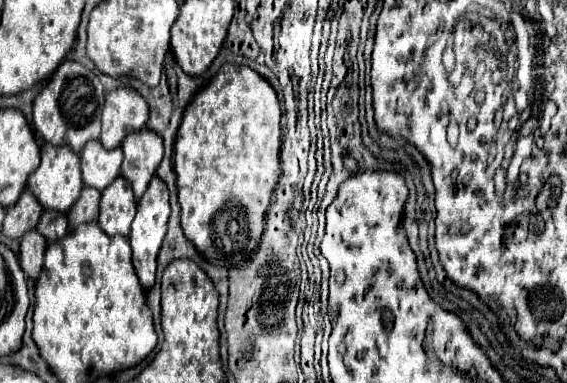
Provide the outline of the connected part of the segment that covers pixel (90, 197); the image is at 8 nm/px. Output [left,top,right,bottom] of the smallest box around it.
[67,187,101,229]

